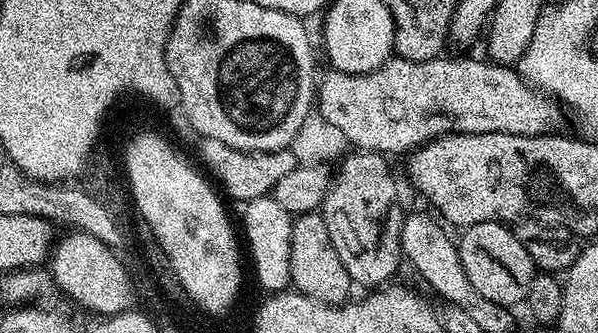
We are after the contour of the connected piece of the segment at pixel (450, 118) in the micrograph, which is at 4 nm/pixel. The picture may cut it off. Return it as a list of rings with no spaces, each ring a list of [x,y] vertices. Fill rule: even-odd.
[[[392,56],[370,73],[329,71],[315,89],[316,112],[332,126],[339,127],[350,146],[361,151],[390,155],[408,155],[422,145],[448,133],[506,133],[524,137],[544,137],[558,132],[562,106],[549,94],[533,88],[516,68],[508,64],[492,65],[473,57],[433,57],[430,61],[412,61]]]

